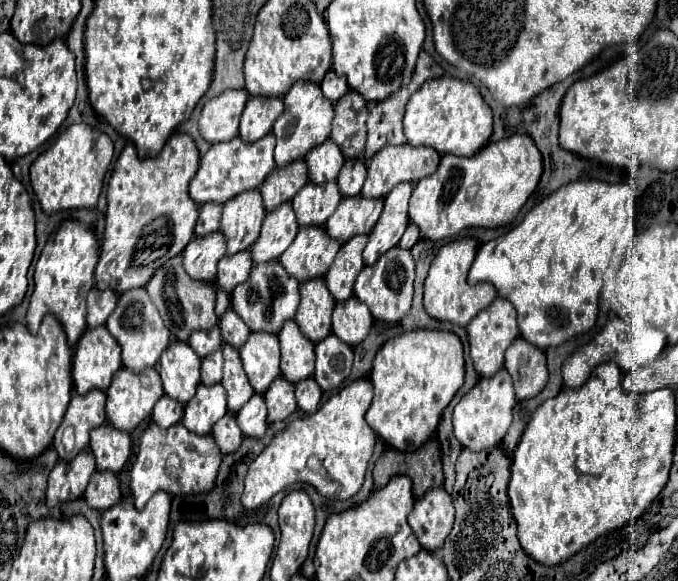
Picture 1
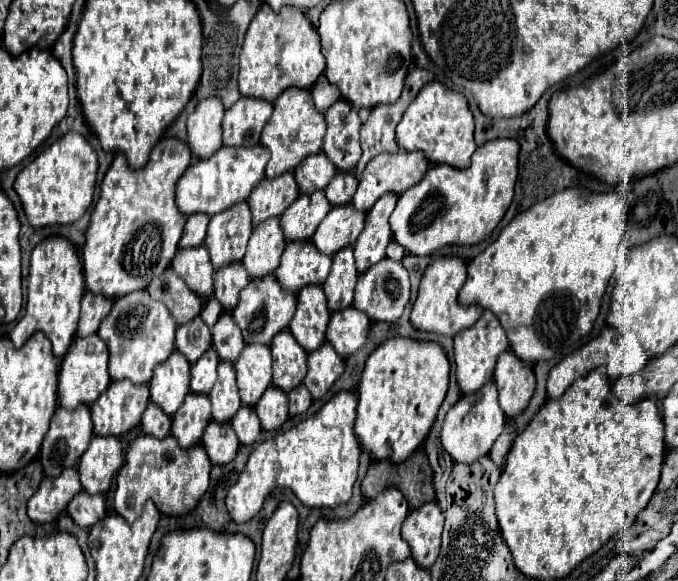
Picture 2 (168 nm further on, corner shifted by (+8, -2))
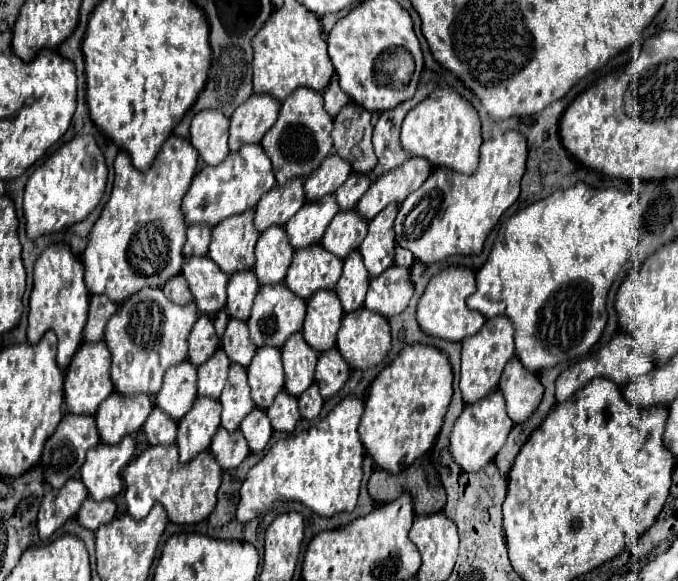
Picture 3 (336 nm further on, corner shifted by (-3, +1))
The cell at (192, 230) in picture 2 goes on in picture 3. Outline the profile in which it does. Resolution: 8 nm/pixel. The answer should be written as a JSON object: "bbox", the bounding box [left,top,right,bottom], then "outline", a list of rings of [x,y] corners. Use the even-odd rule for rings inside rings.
{"bbox":[184,223,212,257],"outline":[[[204,223],[190,225],[188,231],[186,231],[184,255],[186,255],[186,257],[204,257],[204,255],[208,255],[210,233],[212,233],[212,227],[208,227],[208,225],[204,225]]]}

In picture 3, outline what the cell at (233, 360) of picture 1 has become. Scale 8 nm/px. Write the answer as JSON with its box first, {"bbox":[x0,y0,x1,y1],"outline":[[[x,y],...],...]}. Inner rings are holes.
{"bbox":[220,365,254,431],"outline":[[[230,365],[228,381],[220,395],[220,403],[222,403],[222,427],[226,431],[236,431],[240,427],[240,421],[254,409],[244,367]]]}

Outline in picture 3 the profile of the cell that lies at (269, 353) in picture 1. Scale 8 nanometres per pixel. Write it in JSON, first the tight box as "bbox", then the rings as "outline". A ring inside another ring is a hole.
{"bbox":[248,347,284,409],"outline":[[[260,347],[248,365],[248,385],[258,409],[268,409],[284,387],[284,371],[280,351],[274,347]]]}

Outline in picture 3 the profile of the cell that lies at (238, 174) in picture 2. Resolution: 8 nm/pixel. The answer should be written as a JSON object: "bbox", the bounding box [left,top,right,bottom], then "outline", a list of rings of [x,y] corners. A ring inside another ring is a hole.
{"bbox":[182,145,276,227],"outline":[[[244,145],[236,153],[228,153],[220,165],[204,167],[194,179],[188,193],[182,199],[182,213],[188,225],[208,223],[216,227],[220,221],[254,209],[260,197],[276,185],[270,157],[260,145]]]}

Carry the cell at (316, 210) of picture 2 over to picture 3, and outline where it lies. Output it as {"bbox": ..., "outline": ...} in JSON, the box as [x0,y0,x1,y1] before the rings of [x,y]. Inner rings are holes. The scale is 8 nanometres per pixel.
{"bbox":[284,195,340,249],"outline":[[[326,195],[318,201],[308,201],[300,209],[298,215],[294,215],[284,231],[288,235],[288,241],[294,249],[304,249],[310,245],[320,243],[326,227],[330,225],[332,217],[340,211],[334,195]]]}

